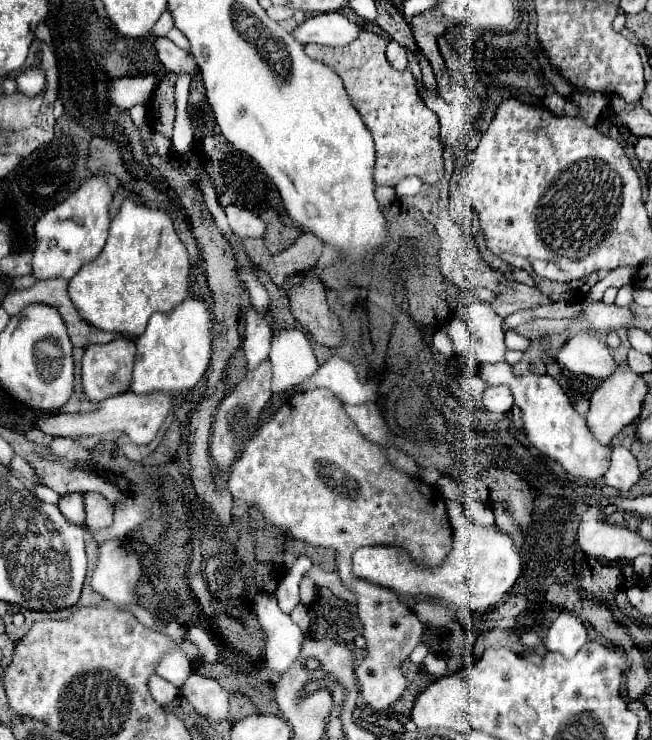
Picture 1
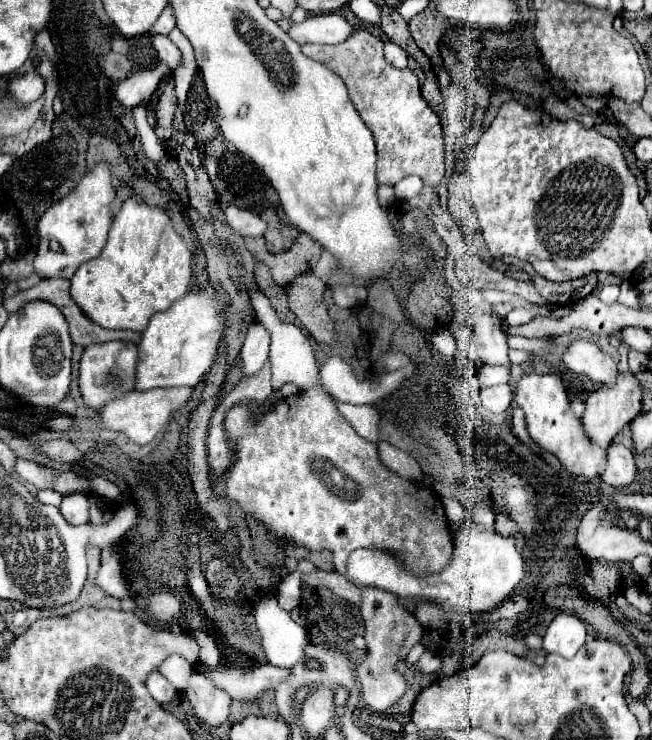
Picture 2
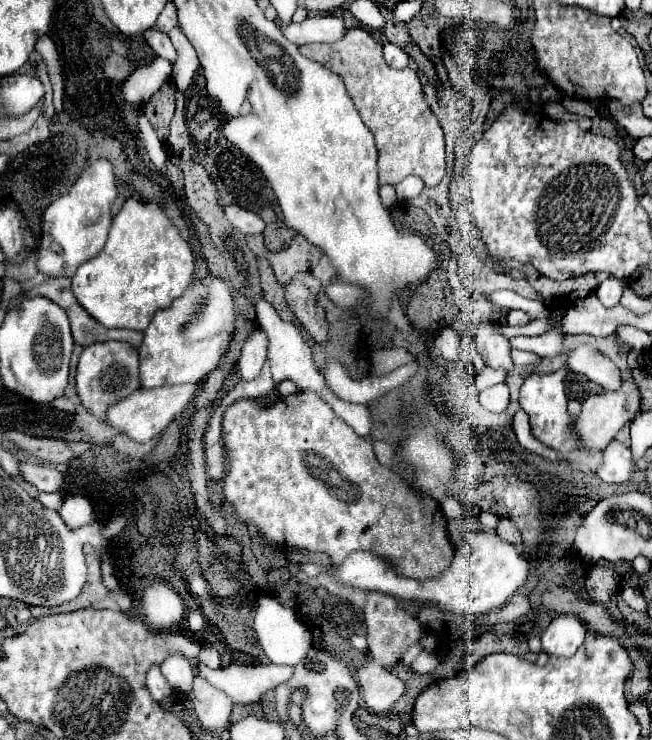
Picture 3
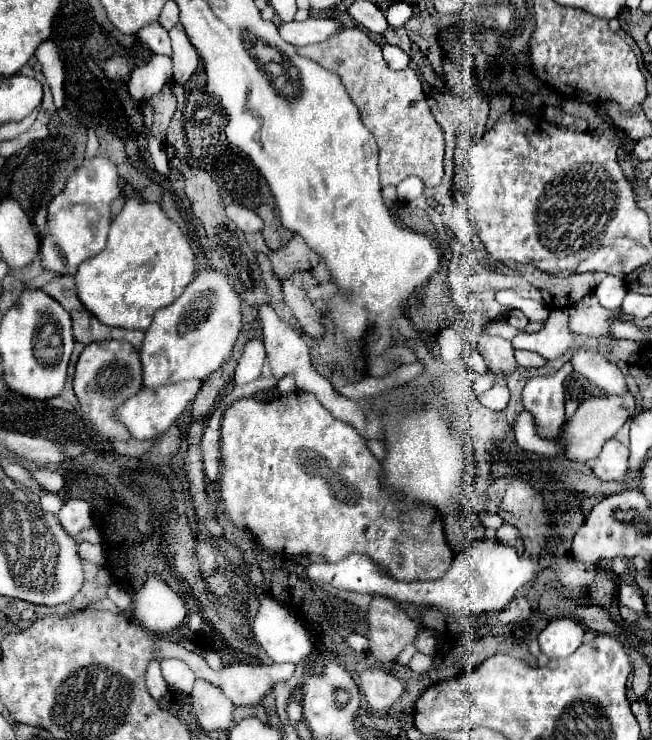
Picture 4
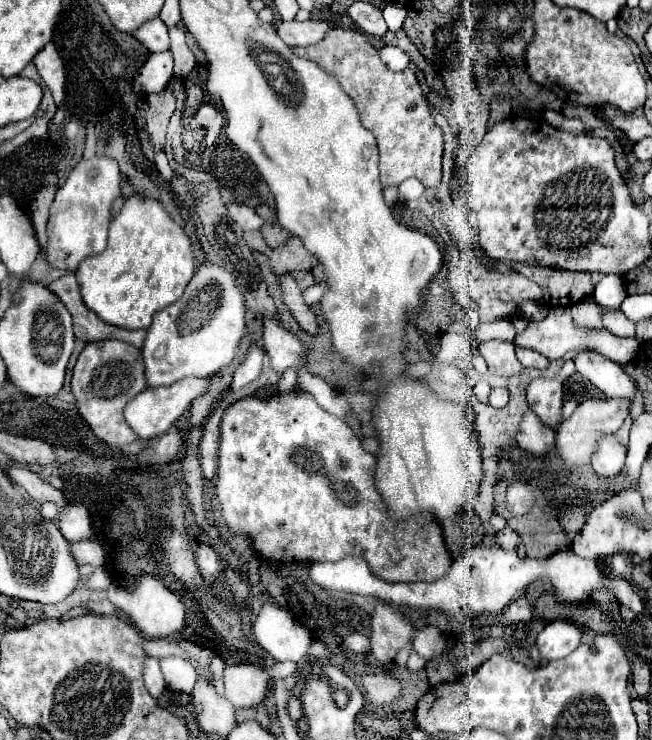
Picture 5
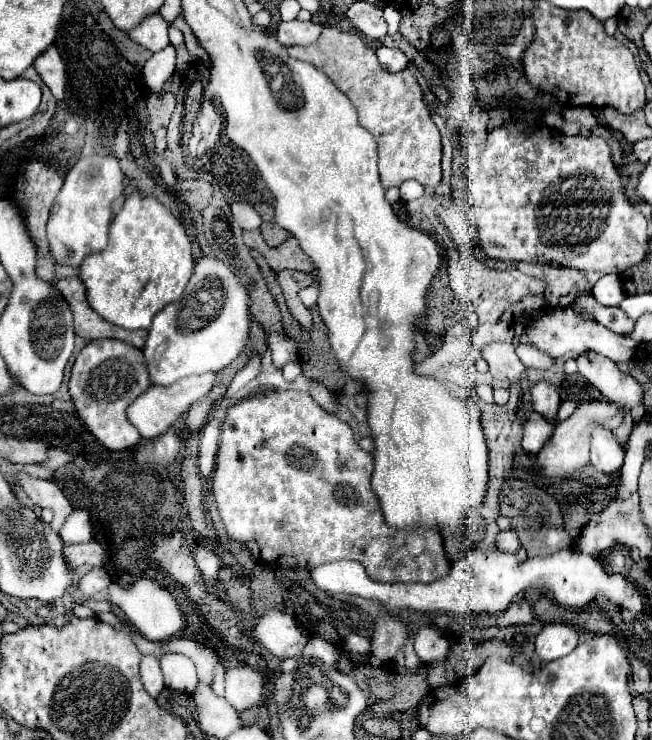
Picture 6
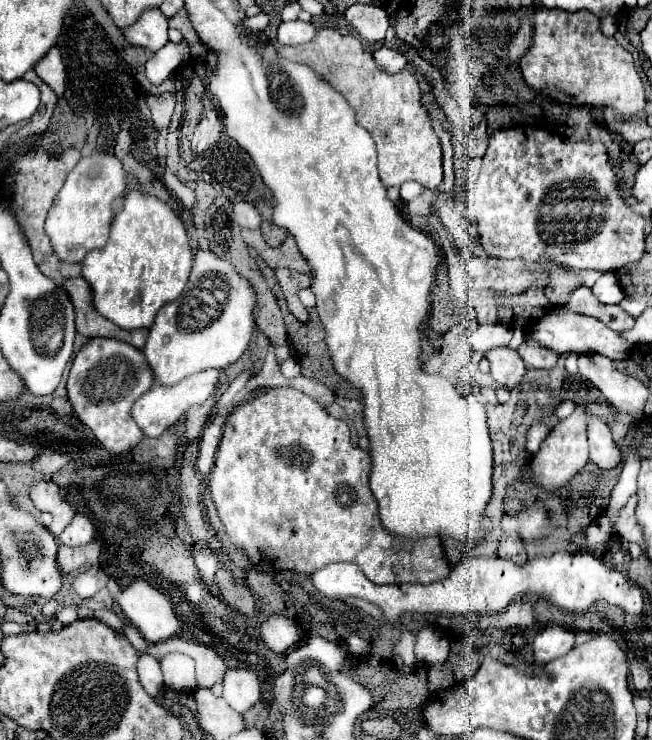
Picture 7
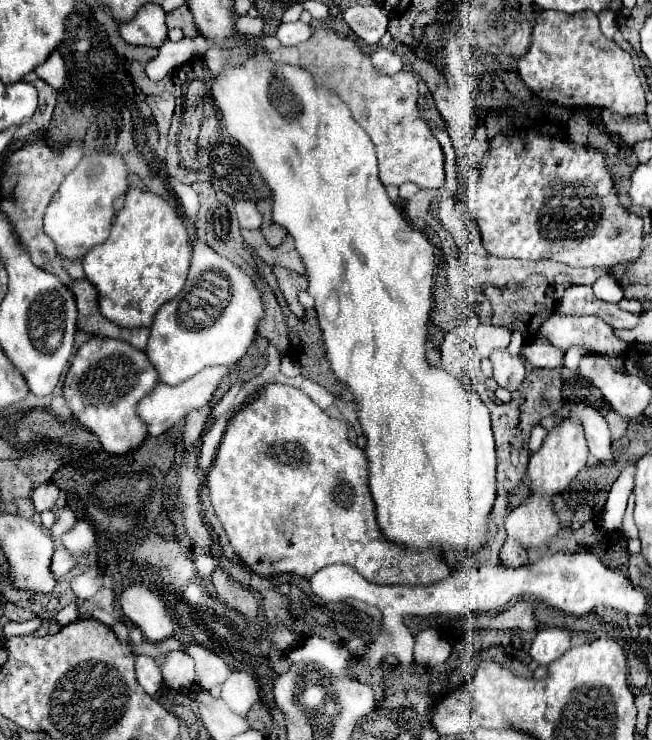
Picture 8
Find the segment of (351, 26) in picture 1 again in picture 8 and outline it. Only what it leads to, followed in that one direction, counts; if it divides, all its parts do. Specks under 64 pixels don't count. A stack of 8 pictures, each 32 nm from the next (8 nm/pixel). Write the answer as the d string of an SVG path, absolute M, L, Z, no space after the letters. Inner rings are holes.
M282 22L276 32L276 38L282 42L282 46L296 46L308 40L310 36L312 36L312 28L304 22L292 22L292 24Z

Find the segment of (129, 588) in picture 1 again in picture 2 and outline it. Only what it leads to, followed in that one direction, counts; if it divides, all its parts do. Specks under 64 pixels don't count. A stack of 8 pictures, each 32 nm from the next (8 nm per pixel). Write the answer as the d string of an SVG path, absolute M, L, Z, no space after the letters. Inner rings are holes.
M108 546L102 550L102 564L100 564L100 572L96 576L96 584L108 596L130 598L128 578L124 578L124 574L122 574L120 554L114 550L114 546Z

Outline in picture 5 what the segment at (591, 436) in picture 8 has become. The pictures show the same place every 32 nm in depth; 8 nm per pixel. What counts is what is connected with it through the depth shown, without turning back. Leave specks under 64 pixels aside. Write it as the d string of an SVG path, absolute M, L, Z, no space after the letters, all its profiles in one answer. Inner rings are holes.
M612 434L598 438L598 450L592 454L592 468L604 478L614 478L622 474L626 446L622 446Z

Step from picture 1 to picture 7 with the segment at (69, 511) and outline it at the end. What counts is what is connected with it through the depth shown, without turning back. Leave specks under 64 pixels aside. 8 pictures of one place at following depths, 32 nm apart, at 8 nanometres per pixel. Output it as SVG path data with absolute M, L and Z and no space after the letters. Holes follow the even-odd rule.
M76 514L74 520L66 526L66 530L60 534L60 540L66 546L86 546L94 542L94 526L84 514Z

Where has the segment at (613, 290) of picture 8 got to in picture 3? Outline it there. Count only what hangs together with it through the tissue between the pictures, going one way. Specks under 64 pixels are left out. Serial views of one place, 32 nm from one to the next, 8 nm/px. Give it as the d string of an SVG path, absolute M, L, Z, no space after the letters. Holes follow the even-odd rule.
M608 276L608 278L596 288L596 296L598 296L598 300L600 300L606 308L612 308L612 306L620 304L622 292L624 292L624 282L618 280L618 278L612 278L612 276Z

